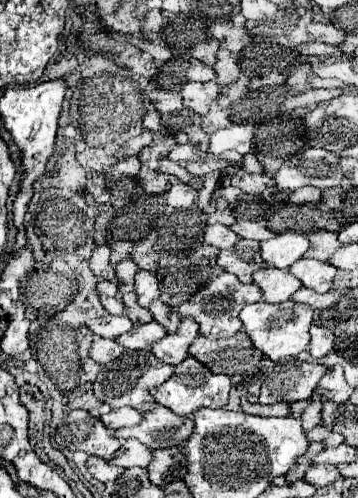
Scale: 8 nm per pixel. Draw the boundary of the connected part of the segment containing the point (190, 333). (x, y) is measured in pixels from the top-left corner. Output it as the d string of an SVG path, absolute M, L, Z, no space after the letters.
M182 318L182 324L176 334L168 334L162 340L158 340L152 346L152 352L156 358L170 362L170 364L180 364L188 358L188 348L198 336L198 324L194 318Z

